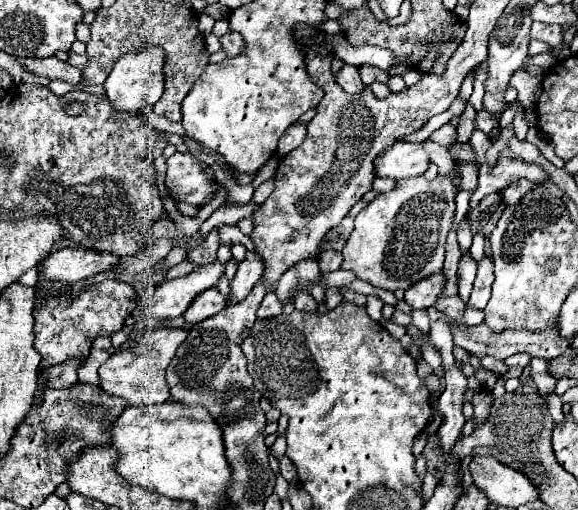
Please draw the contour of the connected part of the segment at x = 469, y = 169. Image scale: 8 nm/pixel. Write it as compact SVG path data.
M457 163L457 171L461 175L461 187L465 191L477 189L477 167L471 163Z

